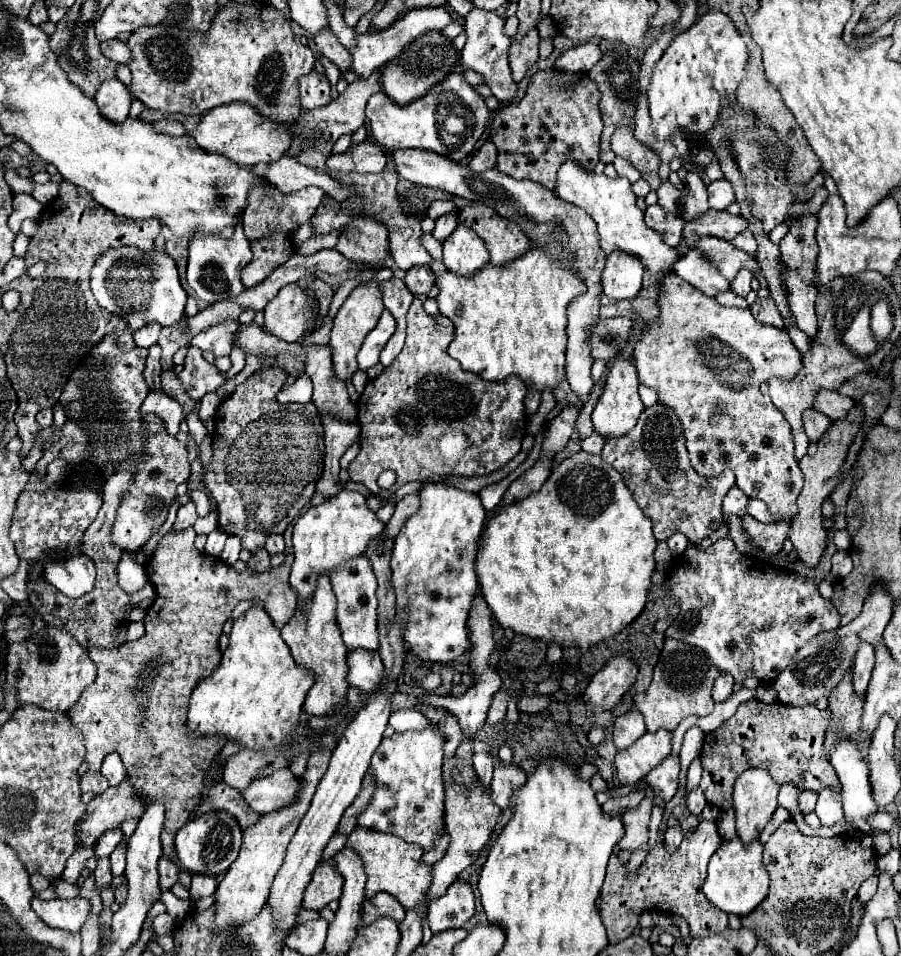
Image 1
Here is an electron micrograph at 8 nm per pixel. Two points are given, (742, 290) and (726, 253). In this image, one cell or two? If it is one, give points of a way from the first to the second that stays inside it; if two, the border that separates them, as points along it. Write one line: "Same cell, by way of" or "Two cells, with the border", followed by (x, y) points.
Two cells, with the border (730, 282), (734, 282), (734, 279), (738, 276), (738, 273), (742, 269), (750, 270), (752, 272), (753, 277)

